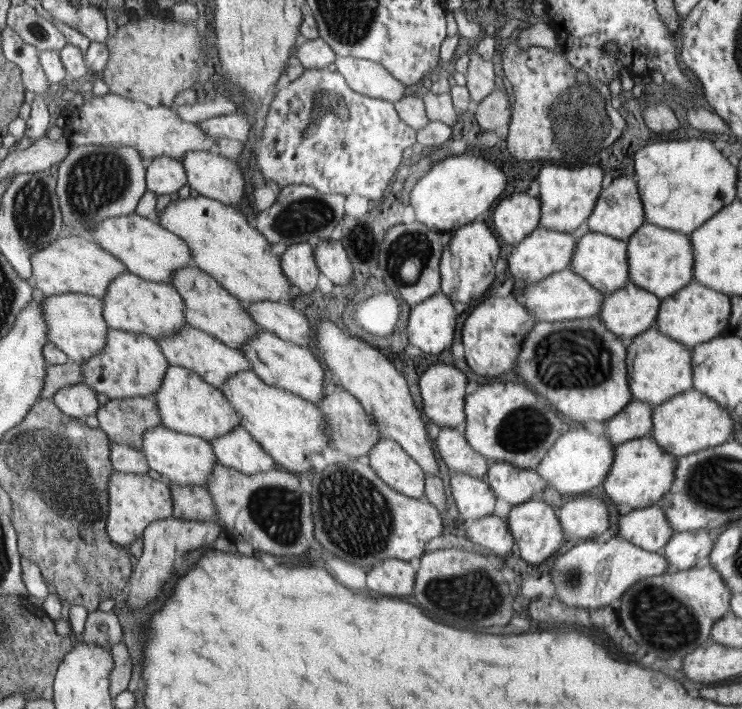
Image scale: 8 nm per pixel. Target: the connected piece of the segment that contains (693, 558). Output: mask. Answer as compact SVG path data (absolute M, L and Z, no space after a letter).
M675 531L672 538L662 548L670 566L676 571L692 568L700 558L709 556L715 546L709 531Z

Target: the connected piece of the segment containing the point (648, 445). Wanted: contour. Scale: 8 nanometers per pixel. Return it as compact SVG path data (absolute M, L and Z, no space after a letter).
M650 435L617 446L613 466L605 479L608 498L622 510L641 509L657 505L666 496L676 478L678 458L666 452Z

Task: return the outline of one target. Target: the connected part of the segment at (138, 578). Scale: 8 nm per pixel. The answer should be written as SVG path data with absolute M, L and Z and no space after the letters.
M174 516L166 519L158 519L145 528L141 538L143 553L134 570L134 576L130 579L130 592L123 598L130 603L132 608L143 607L160 598L164 592L164 584L174 576L174 558L184 556L190 550L210 546L223 532L223 526L216 521L184 520Z

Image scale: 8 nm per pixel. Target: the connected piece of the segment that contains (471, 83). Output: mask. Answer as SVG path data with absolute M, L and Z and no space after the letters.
M471 51L469 65L465 74L466 87L471 100L480 102L484 100L494 89L494 64L492 60L483 59L478 53Z

